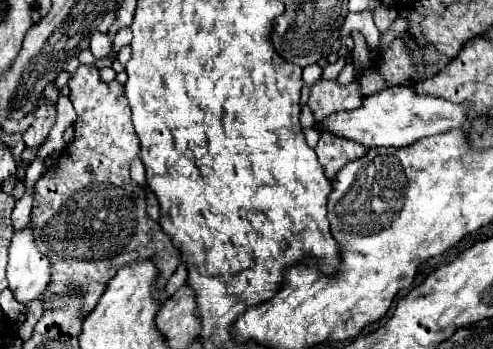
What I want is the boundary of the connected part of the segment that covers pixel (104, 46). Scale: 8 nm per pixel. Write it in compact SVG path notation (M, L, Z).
M93 33L91 35L91 53L99 57L107 57L111 53L111 39L105 33Z

